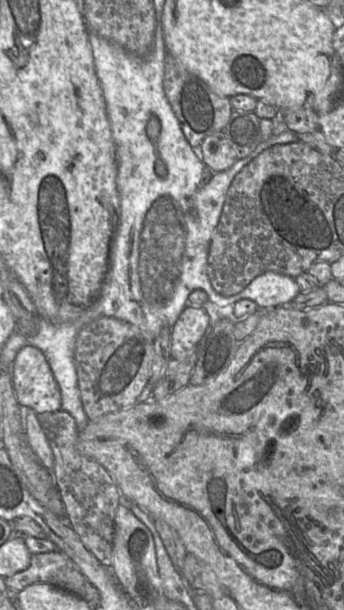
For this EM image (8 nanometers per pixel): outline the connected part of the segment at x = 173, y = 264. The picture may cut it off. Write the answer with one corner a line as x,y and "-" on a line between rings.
161,23
156,24
156,30
155,30
152,48
151,48
151,51
146,56
137,56
137,55
131,54
120,45
112,41
109,41
103,37
100,37
97,34
92,33
92,32
89,32
89,39
90,39
90,45
91,45
93,59
94,59
95,72
96,72
96,75
97,75
97,78
98,78
98,81
102,90
102,94
105,100
106,111
107,111
107,115
108,115
108,119
109,119
109,123
111,127
113,141
115,144
116,162
118,165
117,188
118,188
119,197
120,197
120,219
117,225
117,229
111,240
107,276
103,283
103,288
101,290
100,296
95,301
95,303
89,309
87,309
84,313
78,316
76,319
72,321
67,321
64,323
52,323
47,319
42,319
37,316
37,331
27,336
28,345
38,348
46,357
46,360
52,370
54,378
60,389
61,411
68,412
74,418
78,432
84,430
89,422
89,419
85,414
85,411
82,406
81,398
80,398
80,390
78,387
78,377
77,377
77,371
76,371
76,365
75,365
75,344
77,340
77,335
79,331
86,324
100,317
111,317
111,318
119,319
119,320
122,320
122,321
125,321
127,323
134,325
141,331
141,333
145,337
151,340
154,340
164,327
171,328
175,324
179,315
188,305
188,296
194,290
204,291
208,295
209,301
217,305
220,308
220,310
229,310
237,301
242,300
242,299
249,299
249,300
254,301
258,305
259,309
270,310
272,308
277,308
277,307
286,305
301,292
301,290
299,289
299,286
295,282
295,279
286,275
276,273
276,272
268,271
257,276
255,279
253,279
238,294
227,297
227,296
220,295
213,289
210,283
208,274
207,274
207,259
208,259
208,253
209,253
212,236
218,225
218,222
222,213
223,205
225,202
225,198
226,198
228,189
233,179
245,166
247,166
252,160
254,160
262,152
264,152
268,148
275,146
275,145
295,142
298,140
298,134
291,130
287,130
278,136
272,136
270,139
266,141
262,141
249,156
247,156
244,159
237,160
234,163
234,165
230,167
229,169
219,172
219,173
214,173
210,171
207,168
207,166
204,164
204,162
201,160
198,150
194,150
190,146
188,141
186,140
182,132
180,123
177,117
175,116
172,110
172,107
165,95
165,92
164,92
164,75
165,75
164,58
166,56
167,51
166,51
166,47
164,43

